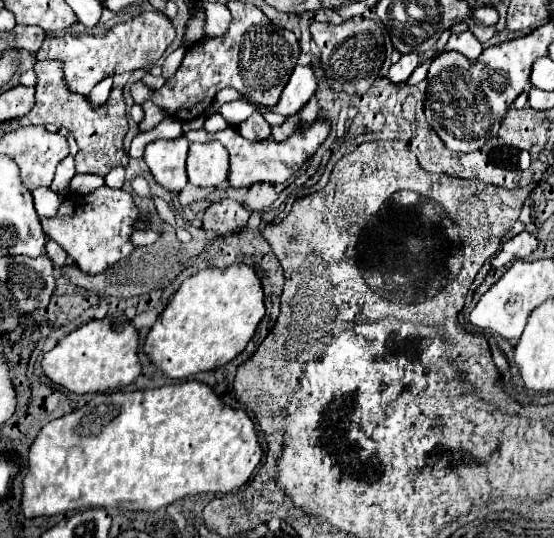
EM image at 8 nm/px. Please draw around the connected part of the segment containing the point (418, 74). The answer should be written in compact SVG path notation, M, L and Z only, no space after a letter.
M421 63L421 65L413 71L413 75L407 79L407 85L419 85L419 83L423 83L423 81L427 79L427 71L429 71L429 63Z

